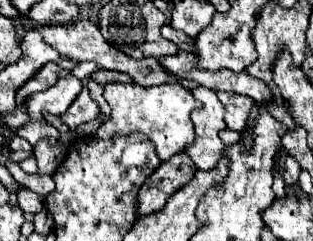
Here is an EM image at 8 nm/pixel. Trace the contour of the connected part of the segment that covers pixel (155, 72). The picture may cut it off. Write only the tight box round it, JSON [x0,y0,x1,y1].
[38,21,196,89]

